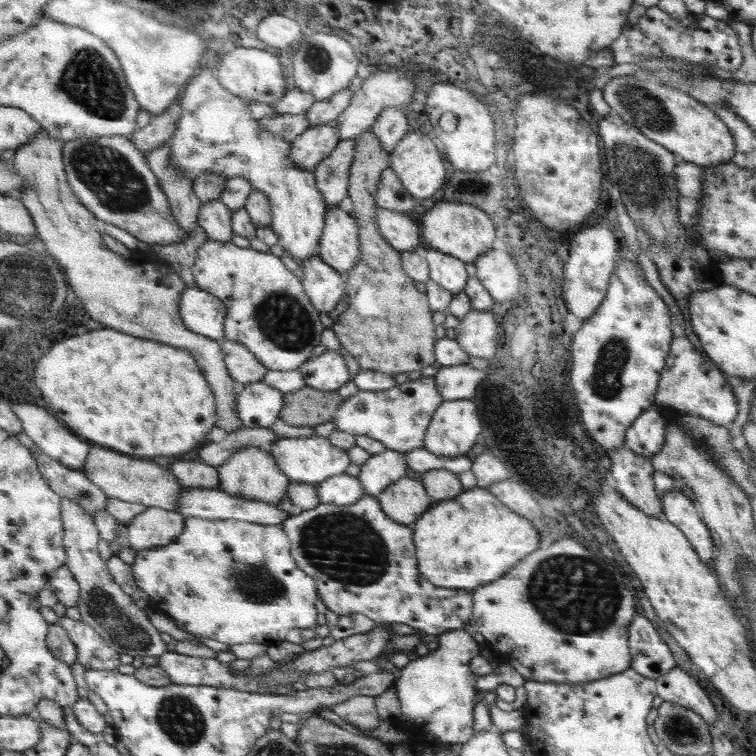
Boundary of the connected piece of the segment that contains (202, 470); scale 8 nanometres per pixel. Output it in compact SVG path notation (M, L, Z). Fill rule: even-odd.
M183 460L173 464L169 470L175 472L183 488L219 488L221 486L219 468L211 464L201 464L197 460Z

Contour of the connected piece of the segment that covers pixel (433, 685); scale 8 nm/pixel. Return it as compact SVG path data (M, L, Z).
M455 630L455 632L447 632L447 634L443 634L443 638L439 638L437 650L429 650L427 656L421 656L419 660L409 662L401 670L401 678L395 684L401 716L391 718L395 730L405 732L409 736L407 742L399 742L401 746L409 746L411 752L419 754L421 748L437 750L439 744L463 746L477 734L477 730L475 730L475 708L481 702L481 692L477 690L477 678L479 676L471 670L471 664L479 654L483 654L483 648L481 648L481 644L477 644L473 640L471 630Z

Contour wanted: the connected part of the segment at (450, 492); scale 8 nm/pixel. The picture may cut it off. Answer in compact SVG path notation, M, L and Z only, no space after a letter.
M445 468L429 470L421 478L423 478L423 484L427 486L427 492L433 498L433 502L453 500L453 498L457 498L457 496L461 496L465 492L461 476L457 472L445 470Z

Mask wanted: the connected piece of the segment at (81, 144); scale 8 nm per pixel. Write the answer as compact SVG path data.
M79 136L65 142L67 178L79 200L99 220L111 222L153 246L185 244L193 230L183 230L171 208L159 176L147 164L145 152L127 136Z

